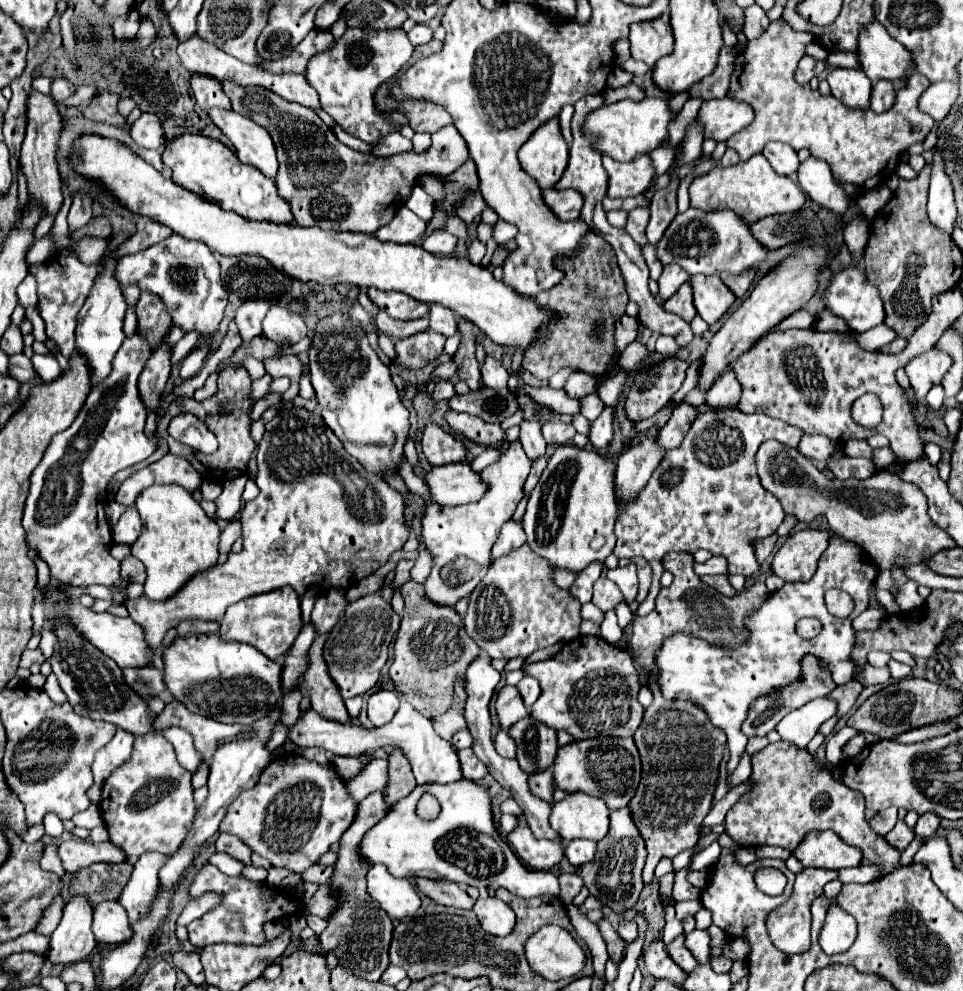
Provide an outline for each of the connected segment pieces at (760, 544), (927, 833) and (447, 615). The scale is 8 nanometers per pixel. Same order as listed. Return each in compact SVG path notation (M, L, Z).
M773 534L773 536L769 536L769 538L765 538L765 540L757 540L755 542L755 552L757 552L757 560L763 564L765 560L767 560L767 556L773 552L773 548L775 548L775 542L777 542L777 534Z
M923 814L915 824L915 834L919 838L931 838L935 836L937 828L939 828L939 818L935 814Z
M409 580L403 584L401 594L405 598L405 610L397 640L393 646L393 664L389 676L395 682L395 688L417 712L423 712L429 720L439 714L445 714L455 702L455 680L465 676L467 666L475 656L479 656L479 646L467 636L461 616L455 608L439 608L423 596L423 584Z

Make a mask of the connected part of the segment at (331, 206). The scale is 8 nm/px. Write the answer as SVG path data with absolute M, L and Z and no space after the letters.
M223 82L223 90L235 112L259 122L271 134L279 160L279 174L275 180L279 196L289 202L293 222L299 226L375 234L381 226L391 222L405 202L405 194L411 194L419 174L435 172L449 176L469 158L467 144L463 144L453 124L431 134L433 144L425 154L403 152L379 158L341 144L313 110L281 100L281 96L275 96L271 90L259 86L243 88L233 82Z

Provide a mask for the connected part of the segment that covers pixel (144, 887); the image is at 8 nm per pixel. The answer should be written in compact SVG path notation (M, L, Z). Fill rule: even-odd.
M145 852L139 856L131 880L119 896L119 904L127 910L131 924L135 924L135 920L139 920L139 916L151 908L151 900L155 900L159 894L159 868L163 868L167 856L171 854Z

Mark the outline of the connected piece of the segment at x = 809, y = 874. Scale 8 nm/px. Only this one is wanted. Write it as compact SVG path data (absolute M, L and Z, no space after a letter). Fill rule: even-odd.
M803 868L803 872L797 874L795 880L795 888L793 888L793 896L771 914L771 920L767 920L767 928L769 928L769 936L773 940L773 944L785 952L785 954L799 954L805 952L811 946L809 940L809 928L811 928L811 912L809 906L811 902L823 894L823 886L829 880L835 880L837 872L831 872L827 868Z

